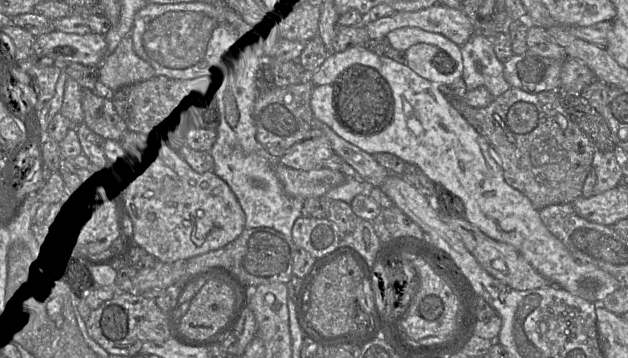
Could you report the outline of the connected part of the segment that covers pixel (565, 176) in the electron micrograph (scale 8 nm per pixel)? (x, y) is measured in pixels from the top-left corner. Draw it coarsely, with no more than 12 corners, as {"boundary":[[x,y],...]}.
{"boundary":[[562,93],[453,107],[538,211],[581,196],[595,147]]}

